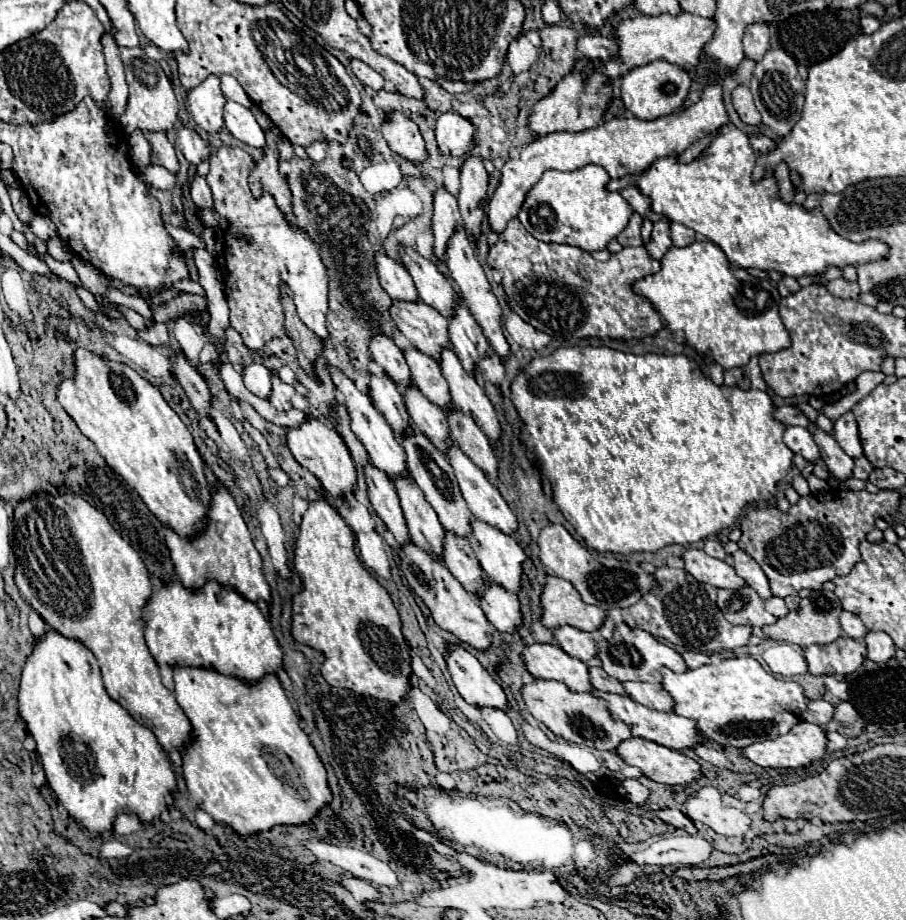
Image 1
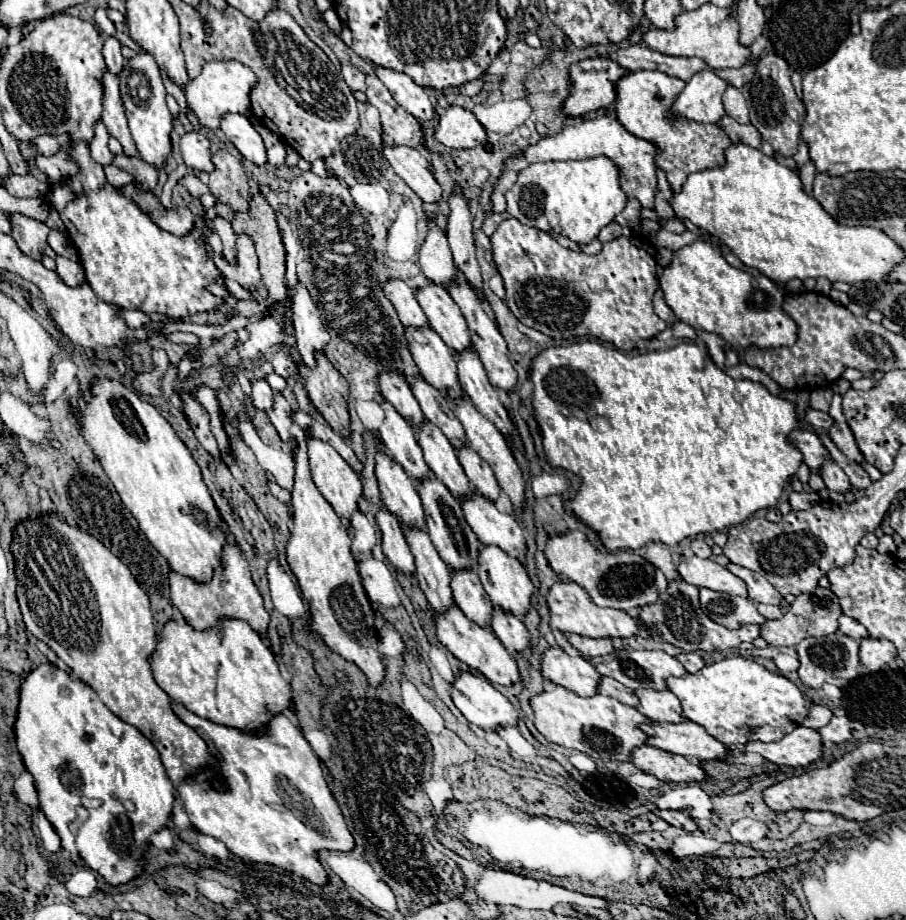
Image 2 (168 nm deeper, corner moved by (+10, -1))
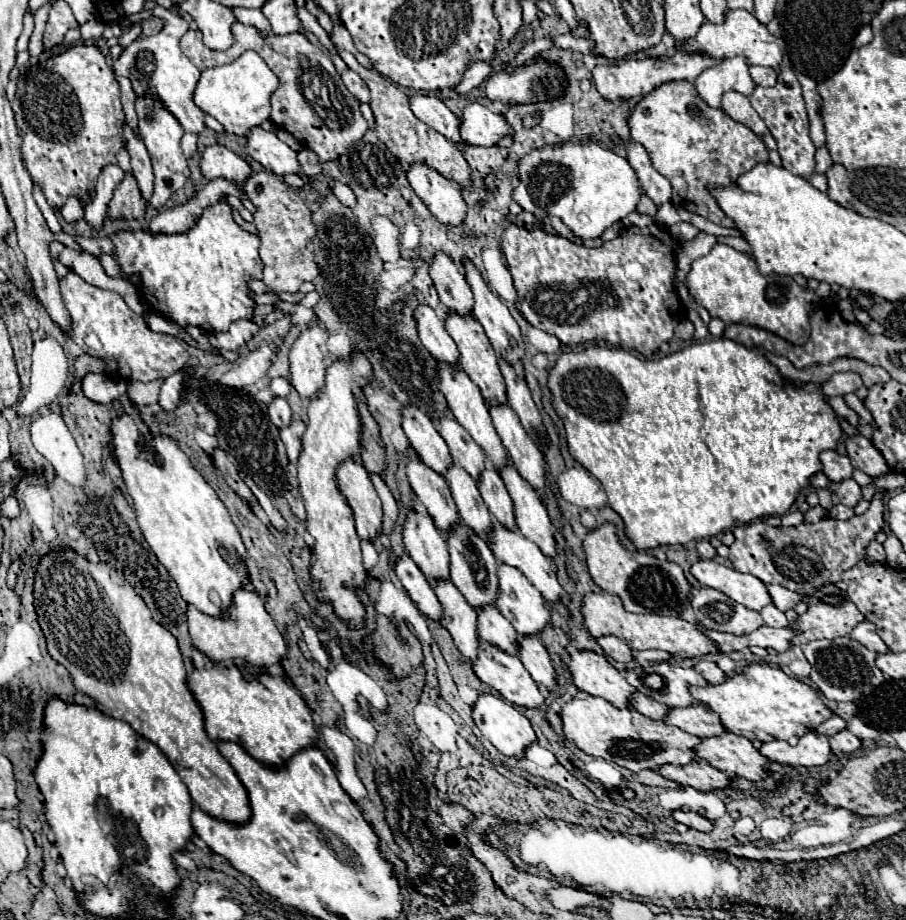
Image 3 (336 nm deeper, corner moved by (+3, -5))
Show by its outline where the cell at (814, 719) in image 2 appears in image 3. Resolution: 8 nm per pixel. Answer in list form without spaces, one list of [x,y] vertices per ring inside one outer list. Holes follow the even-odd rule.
[[[832,716],[832,718],[828,718],[826,722],[822,722],[822,724],[816,728],[816,732],[818,732],[818,734],[824,734],[824,736],[834,736],[834,734],[840,732],[842,728],[846,728],[846,722],[844,722],[840,716]]]

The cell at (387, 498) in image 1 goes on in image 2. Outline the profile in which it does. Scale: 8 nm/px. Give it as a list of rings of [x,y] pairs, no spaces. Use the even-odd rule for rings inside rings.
[[[383,508],[377,514],[377,524],[379,524],[381,534],[383,534],[383,554],[391,562],[391,566],[397,572],[403,572],[407,576],[415,574],[413,554],[411,554],[411,550],[409,550],[409,546],[405,542],[399,520],[389,510]]]

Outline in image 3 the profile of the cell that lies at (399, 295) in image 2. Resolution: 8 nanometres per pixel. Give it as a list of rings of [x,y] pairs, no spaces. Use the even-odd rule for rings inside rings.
[[[420,304],[414,310],[414,320],[416,320],[418,336],[420,336],[420,342],[424,344],[424,348],[436,360],[456,364],[458,362],[458,348],[456,348],[454,340],[450,338],[450,334],[444,330],[444,324],[436,316],[436,312],[430,306]]]

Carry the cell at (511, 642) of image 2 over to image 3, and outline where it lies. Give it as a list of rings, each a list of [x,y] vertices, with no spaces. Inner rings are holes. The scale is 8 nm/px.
[[[536,634],[534,636],[518,636],[518,656],[520,656],[524,668],[530,672],[530,676],[538,684],[546,686],[548,690],[552,690],[556,686],[550,656]]]

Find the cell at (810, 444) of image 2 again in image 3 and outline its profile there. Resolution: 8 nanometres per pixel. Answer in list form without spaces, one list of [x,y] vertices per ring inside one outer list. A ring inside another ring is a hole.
[[[824,450],[820,452],[820,462],[822,462],[822,472],[832,480],[840,482],[844,478],[852,476],[852,462],[848,456],[838,454],[836,450]]]

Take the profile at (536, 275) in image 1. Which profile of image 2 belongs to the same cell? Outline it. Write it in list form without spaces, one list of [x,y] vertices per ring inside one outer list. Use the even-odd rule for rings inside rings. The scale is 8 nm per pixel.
[[[509,218],[497,226],[491,236],[493,260],[499,274],[503,276],[507,290],[507,306],[529,328],[535,328],[555,340],[573,336],[595,336],[599,340],[615,344],[619,350],[633,350],[639,340],[649,340],[657,332],[663,332],[667,324],[657,318],[651,306],[651,298],[657,290],[657,262],[641,238],[619,236],[605,242],[603,250],[595,256],[567,250],[559,246],[547,232],[535,230],[533,226],[523,226],[519,220]]]

